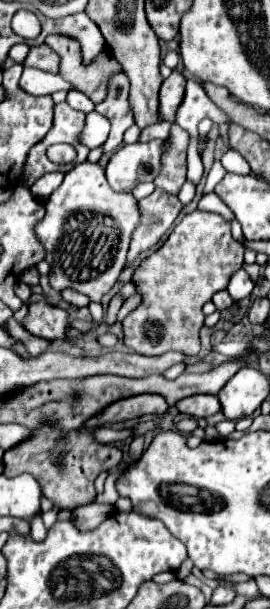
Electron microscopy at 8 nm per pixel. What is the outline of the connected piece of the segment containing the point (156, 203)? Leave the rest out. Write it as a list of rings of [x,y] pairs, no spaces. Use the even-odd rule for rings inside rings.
[[[156,189],[150,197],[140,199],[138,207],[140,207],[140,223],[138,223],[136,231],[132,233],[126,265],[134,263],[140,257],[140,253],[152,249],[156,243],[160,243],[164,233],[176,221],[178,213],[182,209],[182,203],[176,195]]]

